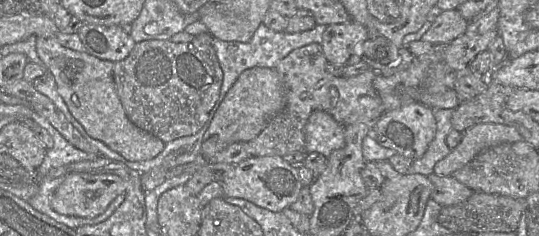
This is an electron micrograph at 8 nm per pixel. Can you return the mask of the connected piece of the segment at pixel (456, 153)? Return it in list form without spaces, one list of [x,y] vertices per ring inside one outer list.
[[[480,123],[467,129],[459,144],[438,161],[433,173],[439,176],[452,176],[483,150],[502,143],[523,140],[519,131],[506,124]]]

